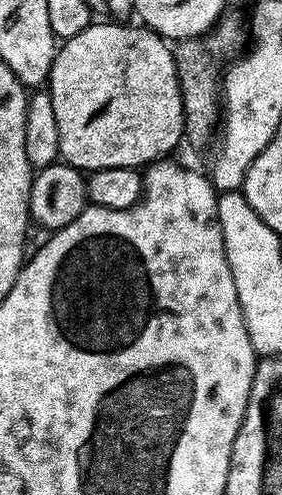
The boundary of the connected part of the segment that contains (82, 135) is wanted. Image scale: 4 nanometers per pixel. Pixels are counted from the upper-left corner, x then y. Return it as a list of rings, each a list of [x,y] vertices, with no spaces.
[[[95,20],[85,32],[66,39],[56,49],[45,83],[57,119],[59,158],[84,172],[101,168],[146,168],[152,162],[166,159],[170,155],[167,153],[184,141],[182,94],[172,47],[160,34],[154,34],[142,24],[127,25],[131,24]]]

